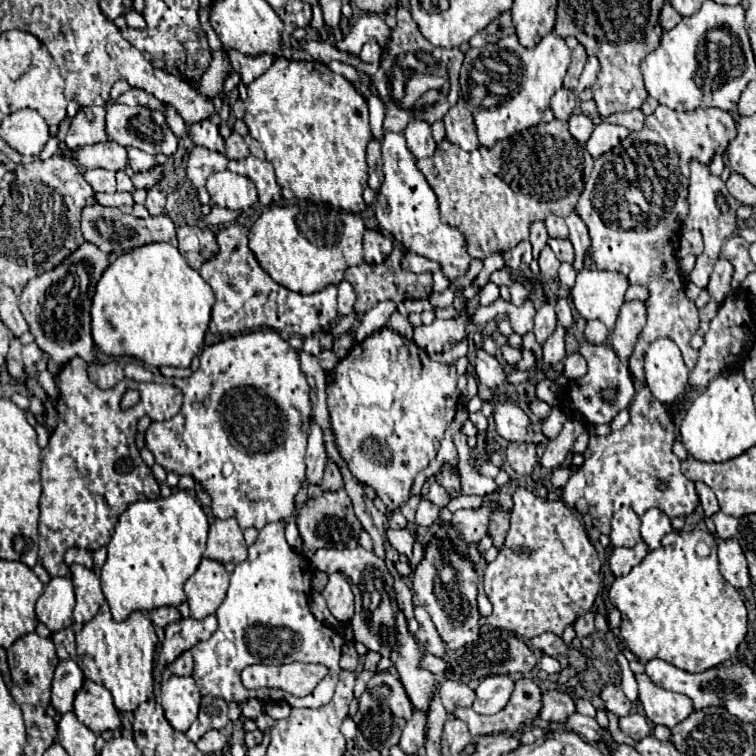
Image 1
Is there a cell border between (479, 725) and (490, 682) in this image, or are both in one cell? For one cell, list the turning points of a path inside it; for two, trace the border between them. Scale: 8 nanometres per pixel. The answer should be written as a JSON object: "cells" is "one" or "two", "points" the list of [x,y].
{"cells":"two","points":[[479,714],[490,716],[495,715],[496,713],[499,713],[502,709],[504,709],[504,707],[509,703],[509,698],[512,698],[516,677]]}

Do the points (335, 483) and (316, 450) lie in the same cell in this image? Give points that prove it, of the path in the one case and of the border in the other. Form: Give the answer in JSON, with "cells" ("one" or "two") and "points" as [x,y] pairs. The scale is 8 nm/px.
{"cells":"two","points":[[320,485],[323,479],[323,472],[325,466],[327,465],[327,460],[329,458]]}

